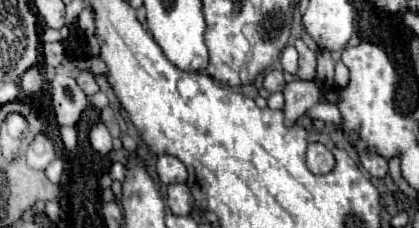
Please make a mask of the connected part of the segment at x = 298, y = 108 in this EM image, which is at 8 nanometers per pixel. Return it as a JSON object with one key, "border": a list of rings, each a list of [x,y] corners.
{"border":[[[292,81],[284,87],[284,115],[286,115],[286,125],[292,125],[296,119],[304,115],[310,107],[314,107],[320,99],[320,89],[310,83],[310,81]]]}

